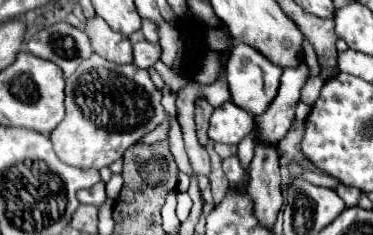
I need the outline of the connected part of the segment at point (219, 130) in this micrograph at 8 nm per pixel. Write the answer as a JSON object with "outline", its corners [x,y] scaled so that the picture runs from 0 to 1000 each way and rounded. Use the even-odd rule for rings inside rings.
{"outline":[[[603,434],[576,460],[560,536],[560,587],[592,613],[641,613],[662,570],[678,562],[678,494],[635,460],[625,434]]]}

